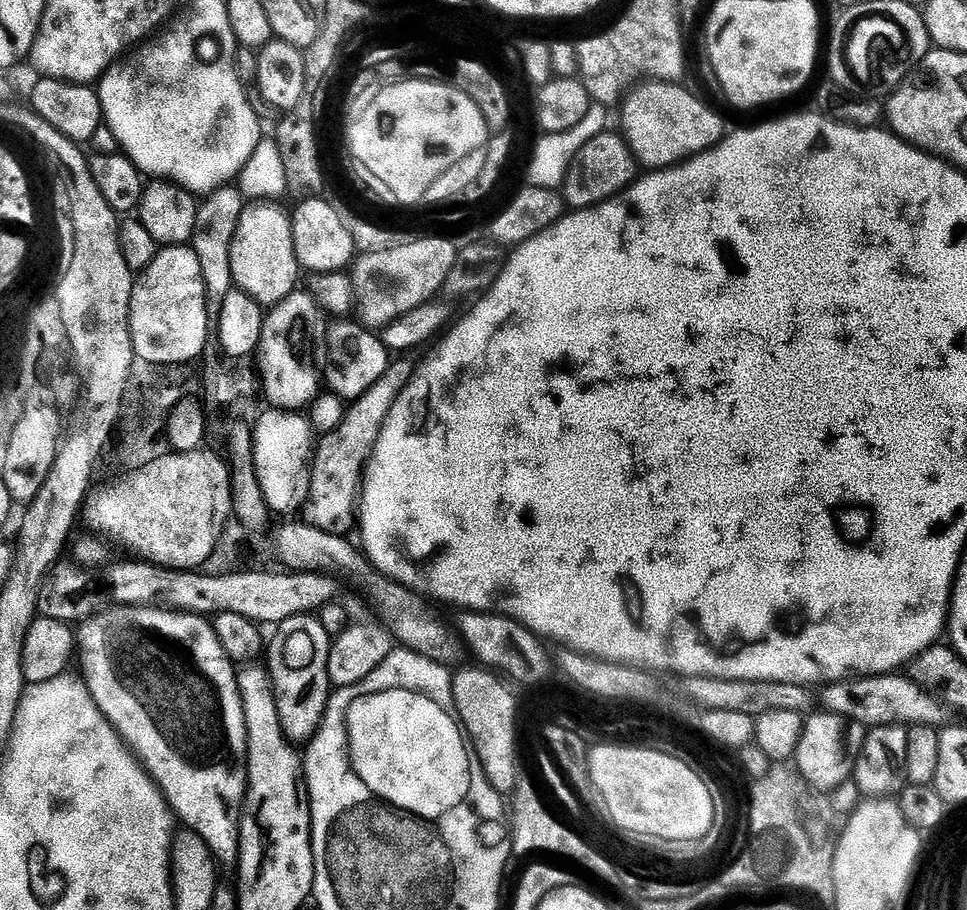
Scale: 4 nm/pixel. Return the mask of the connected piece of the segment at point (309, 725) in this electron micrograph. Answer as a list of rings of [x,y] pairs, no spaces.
[[[312,614],[286,618],[275,625],[273,632],[276,633],[272,640],[270,636],[266,648],[266,667],[276,695],[278,718],[288,741],[304,746],[320,729],[324,712],[328,709],[328,698],[334,691],[328,673],[333,637],[328,636],[320,619]]]

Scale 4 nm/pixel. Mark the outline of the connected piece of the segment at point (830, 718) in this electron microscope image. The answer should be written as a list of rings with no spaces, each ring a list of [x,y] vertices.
[[[820,710],[809,715],[805,719],[804,734],[794,757],[794,768],[800,780],[809,789],[817,788],[826,794],[832,794],[843,783],[851,781],[856,757],[864,749],[865,735],[865,729],[861,725],[849,723],[844,717],[836,716],[833,712]]]

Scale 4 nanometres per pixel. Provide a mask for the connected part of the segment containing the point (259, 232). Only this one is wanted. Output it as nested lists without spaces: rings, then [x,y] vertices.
[[[248,202],[245,203],[244,209],[242,210],[242,218],[238,218],[238,230],[234,234],[234,242],[230,246],[230,270],[232,271],[232,282],[233,285],[239,291],[250,294],[256,299],[261,306],[269,306],[268,304],[280,304],[292,291],[296,288],[296,283],[299,282],[300,276],[302,280],[302,269],[298,258],[296,257],[296,251],[294,250],[294,234],[292,233],[292,218],[287,211],[283,212],[282,209],[277,205],[276,202]]]

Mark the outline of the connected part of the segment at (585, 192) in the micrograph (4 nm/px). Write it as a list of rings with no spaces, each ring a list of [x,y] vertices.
[[[605,130],[590,138],[582,148],[581,152],[572,160],[568,168],[567,179],[562,185],[562,193],[567,201],[567,207],[575,210],[577,208],[594,208],[605,200],[611,200],[613,196],[620,195],[625,188],[636,183],[638,179],[638,161],[632,153],[632,147],[623,135]]]

